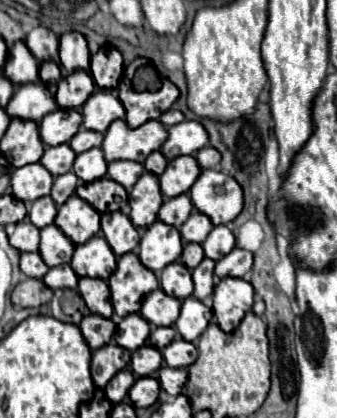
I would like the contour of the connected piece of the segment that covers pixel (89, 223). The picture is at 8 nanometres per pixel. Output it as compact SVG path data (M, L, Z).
M72 195L58 209L54 223L76 245L100 235L100 213L92 205L86 205L86 201L82 201L78 195Z

